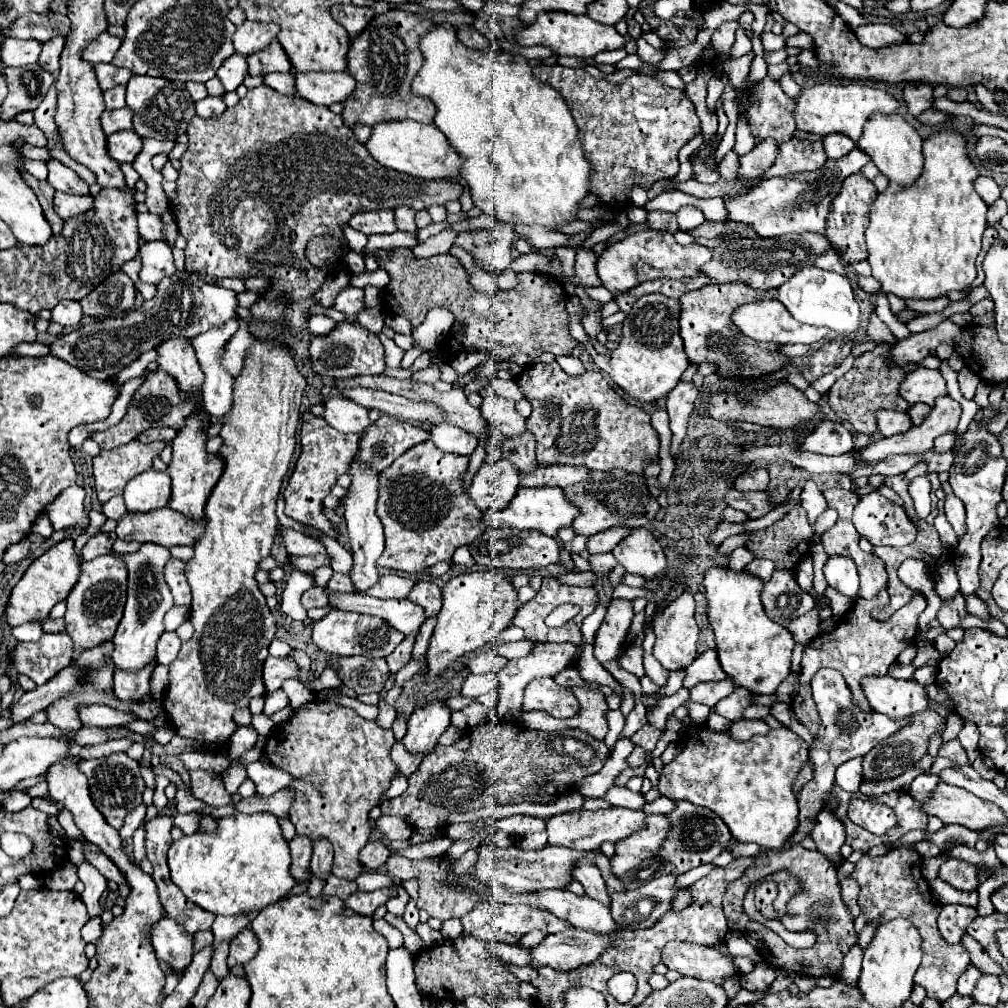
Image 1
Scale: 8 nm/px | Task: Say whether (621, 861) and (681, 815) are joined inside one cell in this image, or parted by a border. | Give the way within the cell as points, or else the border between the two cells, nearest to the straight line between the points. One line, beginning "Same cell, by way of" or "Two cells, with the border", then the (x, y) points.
Two cells, with the border (636, 868), (647, 859), (657, 856), (658, 848), (661, 848), (662, 842), (665, 842), (670, 827), (666, 816)

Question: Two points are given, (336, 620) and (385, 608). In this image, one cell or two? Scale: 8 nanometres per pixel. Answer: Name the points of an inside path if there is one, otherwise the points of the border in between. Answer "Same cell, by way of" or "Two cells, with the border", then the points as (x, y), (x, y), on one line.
Two cells, with the border (334, 608), (380, 617), (389, 623), (393, 629), (400, 631), (406, 636)

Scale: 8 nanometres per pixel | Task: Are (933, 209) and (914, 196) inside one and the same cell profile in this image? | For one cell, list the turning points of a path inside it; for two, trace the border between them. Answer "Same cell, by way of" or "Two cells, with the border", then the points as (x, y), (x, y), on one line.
Same cell, by way of (924, 199)

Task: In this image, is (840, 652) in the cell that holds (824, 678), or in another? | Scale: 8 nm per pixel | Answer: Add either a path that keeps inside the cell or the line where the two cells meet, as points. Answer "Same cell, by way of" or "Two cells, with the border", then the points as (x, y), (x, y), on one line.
Two cells, with the border (818, 733), (820, 717), (817, 706), (812, 698), (811, 681), (819, 669), (829, 668), (841, 673), (857, 705), (868, 711)

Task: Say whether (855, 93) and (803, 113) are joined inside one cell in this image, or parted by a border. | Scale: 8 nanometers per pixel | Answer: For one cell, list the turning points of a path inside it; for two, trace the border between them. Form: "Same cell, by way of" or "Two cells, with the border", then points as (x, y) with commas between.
Same cell, by way of (828, 105)

